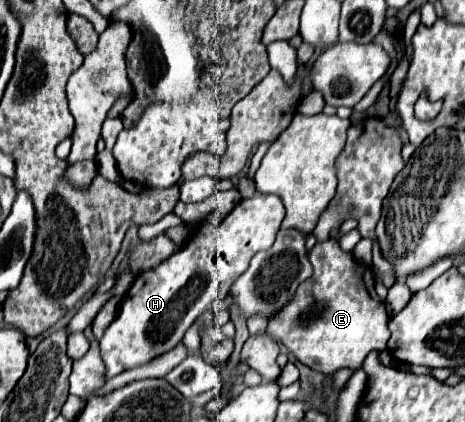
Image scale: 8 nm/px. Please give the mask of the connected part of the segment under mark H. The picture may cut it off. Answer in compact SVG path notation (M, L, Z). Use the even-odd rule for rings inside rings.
M257 193L253 199L243 199L219 225L209 221L201 223L181 251L159 267L141 273L133 281L129 295L121 301L117 319L111 321L99 341L101 357L107 367L105 379L147 363L181 343L193 321L217 297L227 295L231 283L249 267L251 257L271 247L283 215L285 207L277 195Z

